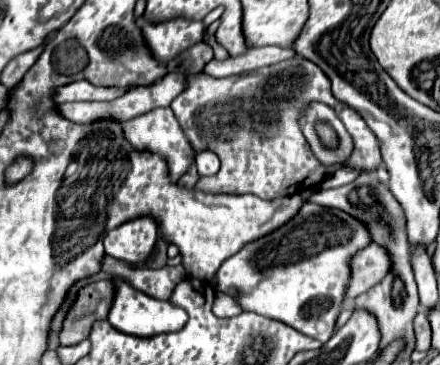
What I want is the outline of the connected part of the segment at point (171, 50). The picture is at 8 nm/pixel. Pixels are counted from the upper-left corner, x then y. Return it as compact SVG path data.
M141 17L137 25L143 29L151 53L161 61L171 61L191 45L199 43L205 29L203 21L163 21L163 25L147 25Z

